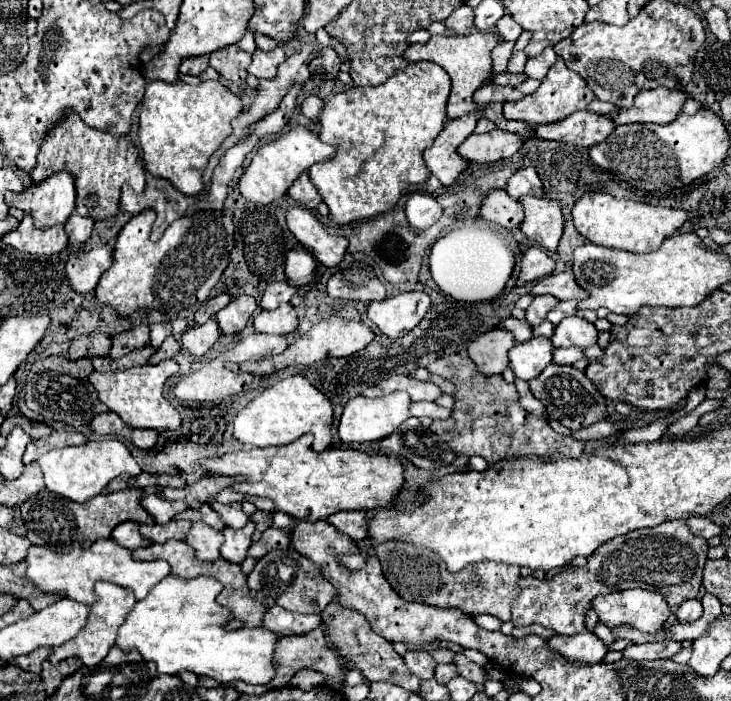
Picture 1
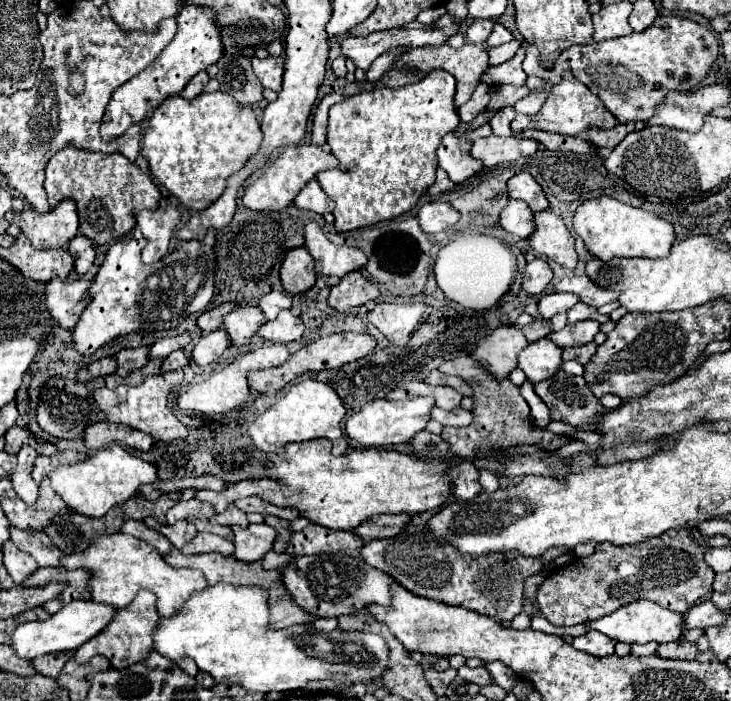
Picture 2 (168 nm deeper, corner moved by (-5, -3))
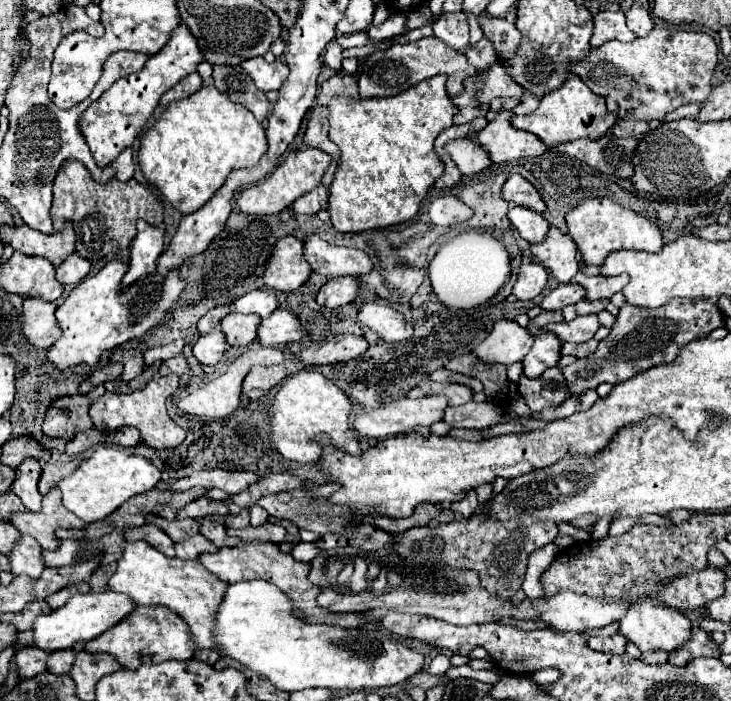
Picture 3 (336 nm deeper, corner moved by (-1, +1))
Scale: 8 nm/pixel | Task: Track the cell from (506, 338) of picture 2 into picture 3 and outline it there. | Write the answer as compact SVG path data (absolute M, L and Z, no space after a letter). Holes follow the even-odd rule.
M499 320L491 334L475 348L475 354L487 364L513 364L527 356L535 336L513 320Z

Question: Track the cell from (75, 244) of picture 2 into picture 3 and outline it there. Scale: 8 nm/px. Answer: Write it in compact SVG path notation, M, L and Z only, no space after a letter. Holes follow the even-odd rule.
M75 252L73 256L69 256L69 260L65 260L65 264L61 264L61 268L57 268L57 280L63 286L79 284L83 278L87 278L89 272L91 272L91 264L85 258L79 258Z

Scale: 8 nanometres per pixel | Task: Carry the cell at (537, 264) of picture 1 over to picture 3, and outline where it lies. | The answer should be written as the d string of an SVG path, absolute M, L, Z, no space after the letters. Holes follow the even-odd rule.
M525 262L513 286L513 296L523 302L533 300L537 294L541 294L545 284L547 284L547 270L541 264Z

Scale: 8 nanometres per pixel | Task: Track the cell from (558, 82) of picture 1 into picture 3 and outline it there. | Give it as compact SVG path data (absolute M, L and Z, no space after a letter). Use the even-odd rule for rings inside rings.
M569 74L569 78L565 80L565 84L553 92L549 92L549 96L543 96L539 108L529 114L529 116L513 116L513 126L517 130L525 130L535 134L539 140L543 140L543 144L547 148L557 146L557 144L565 144L577 138L589 138L589 140L599 140L601 136L605 136L605 132L609 128L613 128L617 122L617 116L609 114L605 100L597 94L593 94L575 74Z

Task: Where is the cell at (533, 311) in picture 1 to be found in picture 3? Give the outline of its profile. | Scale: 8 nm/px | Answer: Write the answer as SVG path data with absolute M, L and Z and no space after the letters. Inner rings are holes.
M565 284L565 286L557 286L551 294L547 294L541 302L543 310L563 310L569 304L577 304L579 300L585 298L585 288L581 284Z

